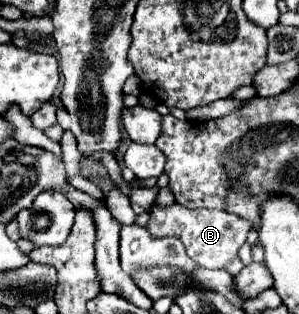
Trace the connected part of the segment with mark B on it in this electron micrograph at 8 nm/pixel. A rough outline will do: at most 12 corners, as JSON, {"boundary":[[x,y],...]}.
{"boundary":[[152,207],[146,229],[176,235],[190,259],[222,269],[252,223],[220,209]]}

